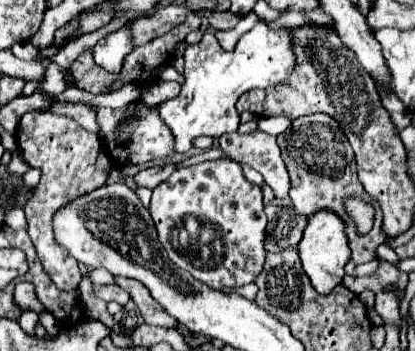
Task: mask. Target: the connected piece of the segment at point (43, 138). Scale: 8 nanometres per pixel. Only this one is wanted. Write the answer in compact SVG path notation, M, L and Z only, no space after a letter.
M28 111L22 117L16 137L18 137L18 147L22 149L22 155L30 163L30 167L42 169L42 179L36 185L32 199L24 205L24 213L28 219L28 235L38 251L38 257L40 257L46 273L54 281L54 285L62 291L76 291L78 283L82 279L82 273L78 269L78 261L54 241L52 215L62 205L72 201L74 197L84 195L84 193L94 191L104 185L108 173L98 171L94 167L96 155L100 151L100 139L96 133L84 131L70 117L44 115L40 111Z

